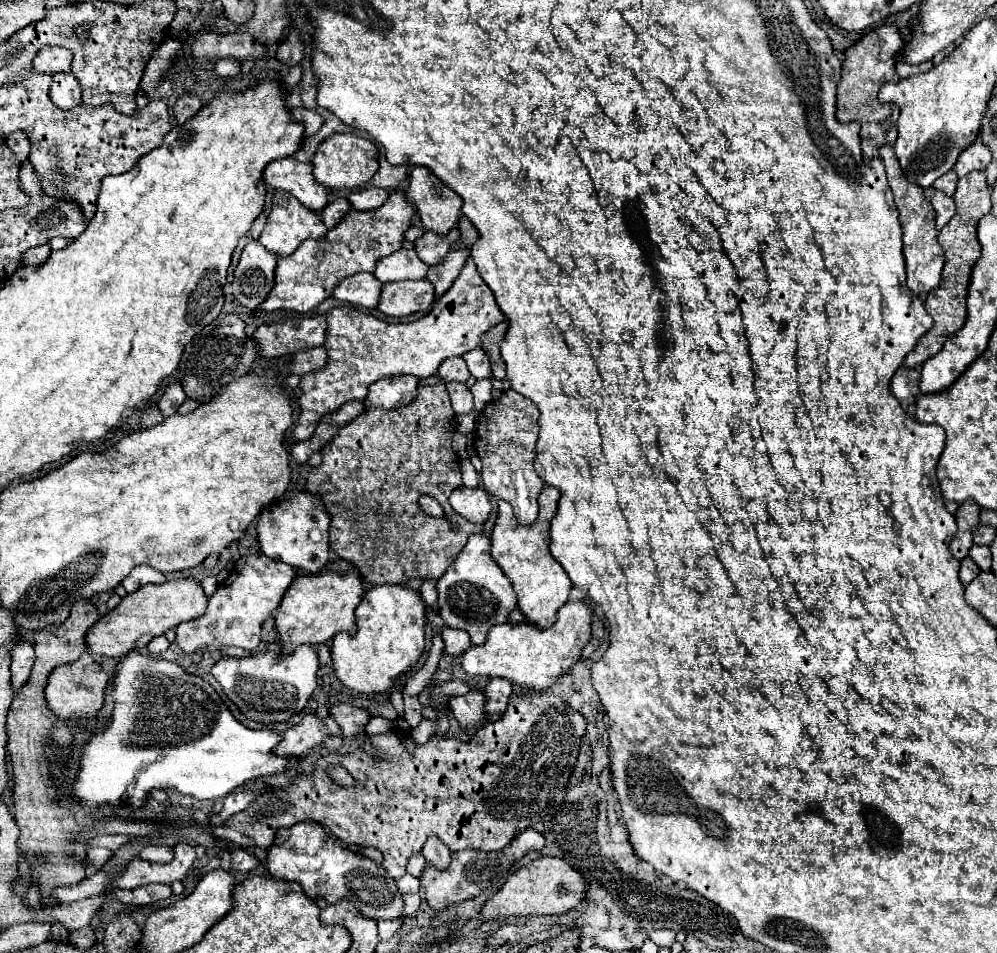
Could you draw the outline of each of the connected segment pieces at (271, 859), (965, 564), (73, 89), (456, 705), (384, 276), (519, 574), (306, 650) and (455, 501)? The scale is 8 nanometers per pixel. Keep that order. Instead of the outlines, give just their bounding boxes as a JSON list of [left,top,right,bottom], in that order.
[[268,821,404,921],[960,557,980,585],[50,73,80,109],[450,691,486,731],[374,249,428,283],[490,485,572,629],[212,643,320,725],[450,487,492,523]]

